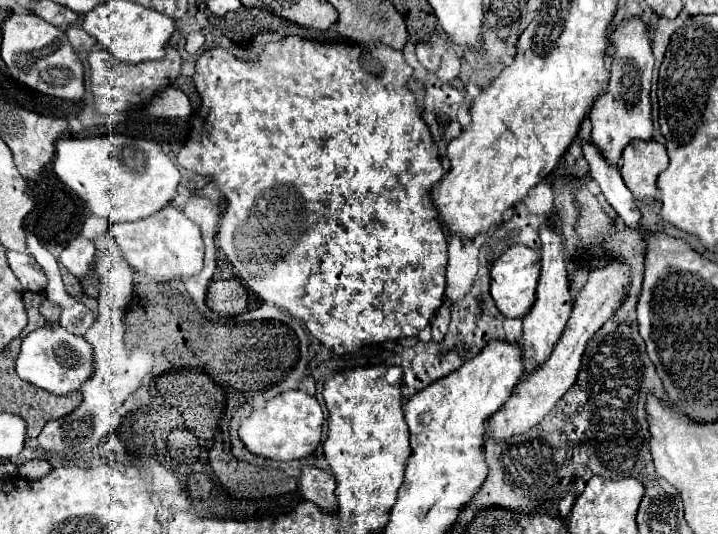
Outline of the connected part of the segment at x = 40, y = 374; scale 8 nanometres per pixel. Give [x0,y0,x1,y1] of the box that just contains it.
[17,323,93,394]

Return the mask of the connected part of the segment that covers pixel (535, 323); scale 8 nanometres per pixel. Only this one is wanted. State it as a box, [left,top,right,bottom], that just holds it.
[523,226,571,372]

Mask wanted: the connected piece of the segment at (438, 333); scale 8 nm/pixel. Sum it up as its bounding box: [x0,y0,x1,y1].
[431,300,451,340]

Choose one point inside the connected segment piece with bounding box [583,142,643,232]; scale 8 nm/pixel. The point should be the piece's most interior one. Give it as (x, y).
(612, 185)

